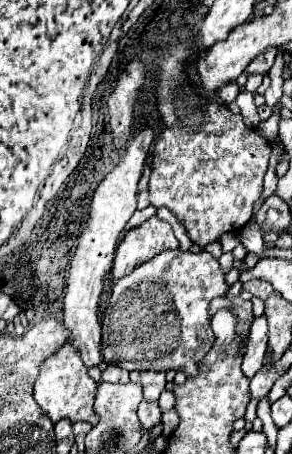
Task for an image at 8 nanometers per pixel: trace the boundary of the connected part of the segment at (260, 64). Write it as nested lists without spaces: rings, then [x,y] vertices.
[[[270,49],[270,51],[258,55],[258,57],[246,67],[246,75],[254,75],[254,73],[264,75],[264,73],[268,73],[270,67],[274,65],[274,57],[276,57],[276,49]]]

